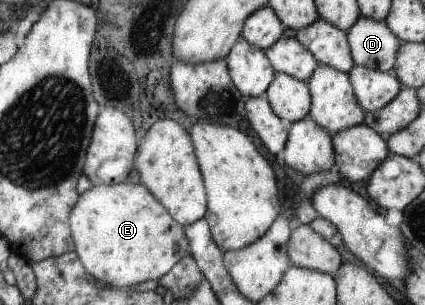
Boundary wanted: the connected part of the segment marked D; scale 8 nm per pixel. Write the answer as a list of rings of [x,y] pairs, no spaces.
[[[359,16],[355,25],[346,31],[347,42],[351,48],[351,58],[356,66],[372,68],[381,72],[391,72],[395,65],[395,55],[402,42],[388,29],[383,20],[373,20]]]

